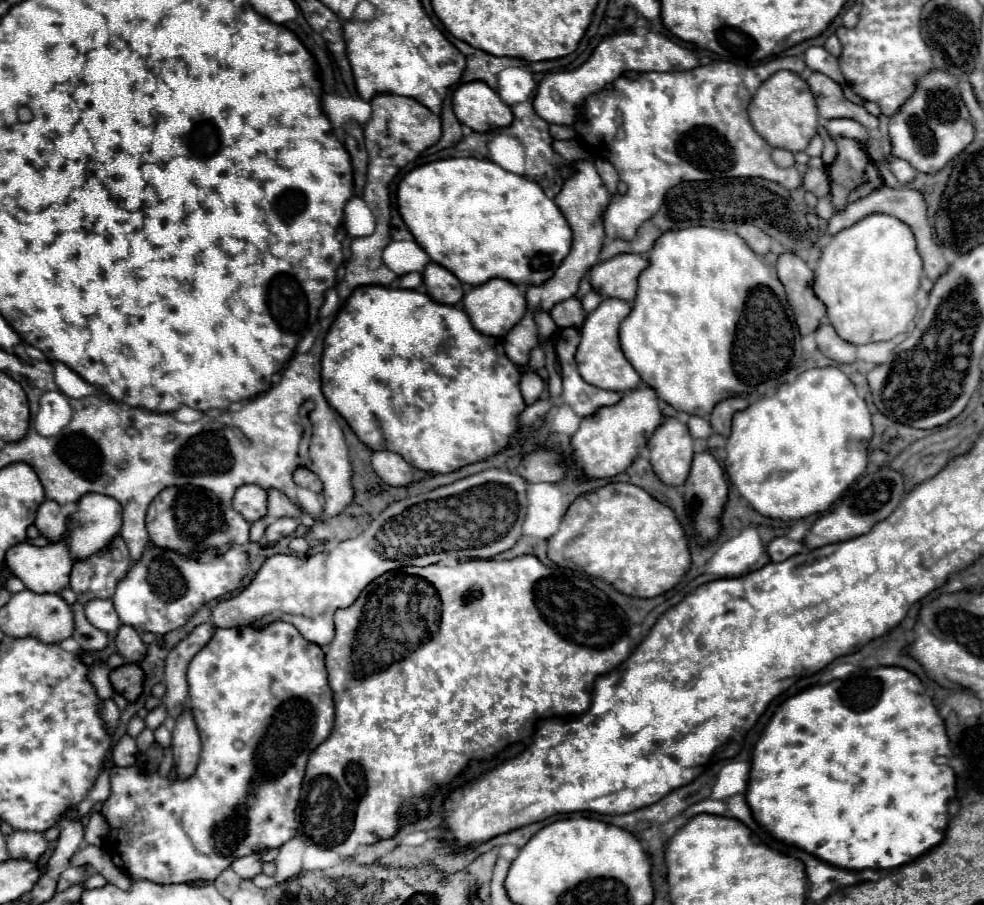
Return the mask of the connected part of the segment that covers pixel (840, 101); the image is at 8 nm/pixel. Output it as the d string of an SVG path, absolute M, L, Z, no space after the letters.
M813 72L807 78L807 84L815 96L821 118L853 118L869 130L879 128L879 120L875 116L871 116L863 106L849 102L843 96L841 86L837 82L833 82L831 78L827 78L825 74Z

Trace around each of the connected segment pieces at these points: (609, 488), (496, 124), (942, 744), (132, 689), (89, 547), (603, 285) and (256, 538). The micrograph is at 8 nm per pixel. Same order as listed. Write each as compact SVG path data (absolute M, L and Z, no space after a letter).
M607 484L577 498L559 530L547 540L547 556L561 568L599 578L617 592L653 598L671 590L689 570L691 556L673 510L633 484Z
M485 82L461 84L453 94L453 112L461 124L479 134L507 128L513 122L511 108Z
M875 666L857 670L847 680L811 686L777 708L755 744L745 798L753 818L777 840L795 844L827 864L847 870L895 868L943 840L947 808L957 792L947 758L951 746L945 722L923 682L905 668Z
M125 664L109 674L113 688L125 696L129 702L135 702L143 692L143 680L145 674L137 664Z
M83 494L77 502L75 502L75 510L67 516L67 528L61 534L61 538L57 542L63 542L71 554L71 560L79 560L79 556L97 556L99 552L103 552L103 548L107 548L107 544L111 544L111 540L115 540L115 536L121 534L123 528L123 510L121 504L105 494Z
M625 252L593 266L589 278L593 288L603 296L631 302L635 300L637 292L637 278L647 268L647 264L649 260L645 256Z
M263 518L263 520L251 524L251 542L263 542L263 534L265 534L265 528L269 522L271 522L269 518Z

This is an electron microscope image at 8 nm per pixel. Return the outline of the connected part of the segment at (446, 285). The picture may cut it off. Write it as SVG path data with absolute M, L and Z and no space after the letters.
M429 262L423 270L423 284L425 292L439 304L455 306L463 298L461 282L449 270L435 262Z

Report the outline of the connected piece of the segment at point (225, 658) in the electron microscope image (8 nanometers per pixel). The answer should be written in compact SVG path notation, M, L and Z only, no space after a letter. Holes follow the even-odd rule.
M277 620L275 624L267 624L267 628L217 628L213 638L203 646L195 658L189 664L187 670L187 682L189 682L189 698L187 708L193 712L195 724L199 734L203 734L203 748L201 758L197 764L197 770L187 780L167 780L161 778L157 772L141 772L139 766L129 768L111 768L111 796L103 804L103 816L107 818L111 832L109 840L105 844L107 852L111 852L111 858L117 868L121 868L131 880L151 880L157 884L179 884L179 882L213 882L225 868L233 864L233 860L249 854L259 854L271 848L279 848L287 840L295 836L295 808L299 802L299 790L301 780L305 774L305 764L311 756L311 752L331 736L331 728L335 722L335 702L331 700L331 688L327 684L327 670L325 670L325 654L321 648L315 648L315 644L307 642L297 628L291 628L291 624ZM123 842L129 842L129 866L125 868L123 858L117 854L123 850Z

